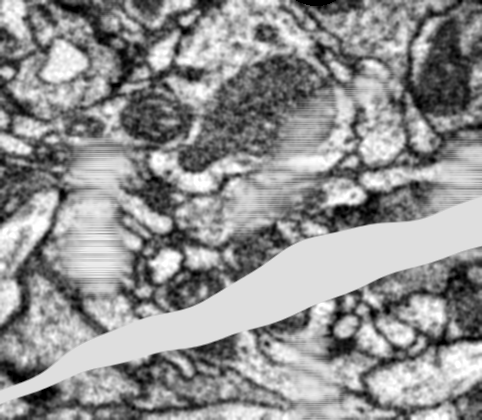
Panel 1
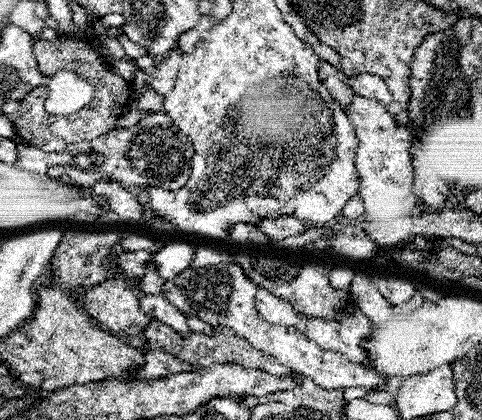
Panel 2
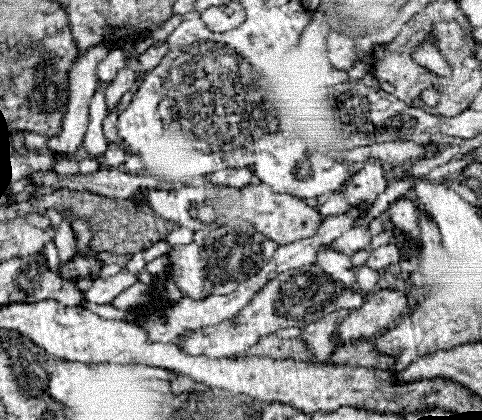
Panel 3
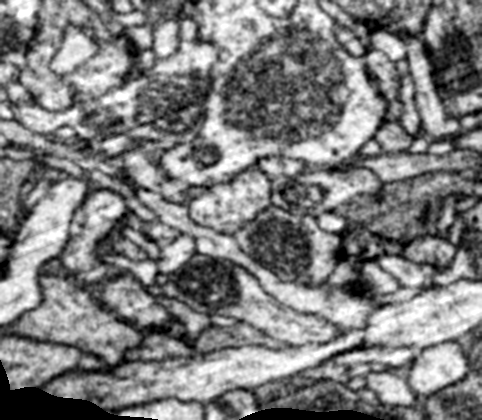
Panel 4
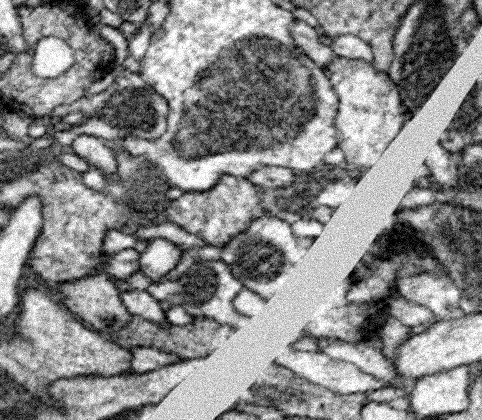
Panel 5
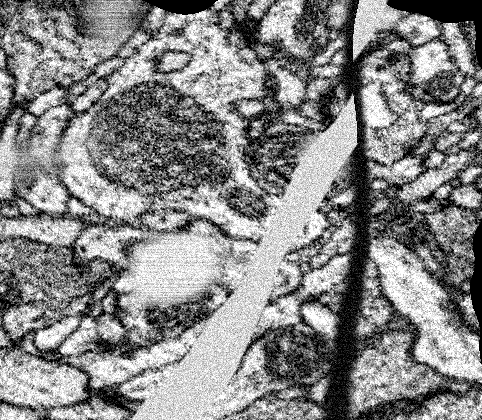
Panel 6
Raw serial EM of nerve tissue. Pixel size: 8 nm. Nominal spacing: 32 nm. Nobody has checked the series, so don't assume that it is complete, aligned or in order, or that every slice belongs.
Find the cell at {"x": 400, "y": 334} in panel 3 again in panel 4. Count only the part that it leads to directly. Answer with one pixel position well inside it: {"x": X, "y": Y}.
{"x": 66, "y": 316}

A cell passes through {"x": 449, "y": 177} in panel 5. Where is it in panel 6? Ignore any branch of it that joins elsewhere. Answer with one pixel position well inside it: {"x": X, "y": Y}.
{"x": 0, "y": 185}

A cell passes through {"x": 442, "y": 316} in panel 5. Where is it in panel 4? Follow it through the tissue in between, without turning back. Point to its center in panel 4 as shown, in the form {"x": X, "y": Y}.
{"x": 439, "y": 252}

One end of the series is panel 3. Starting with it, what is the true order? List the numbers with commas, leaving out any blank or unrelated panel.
3, 4, 6, 1, 2, 5

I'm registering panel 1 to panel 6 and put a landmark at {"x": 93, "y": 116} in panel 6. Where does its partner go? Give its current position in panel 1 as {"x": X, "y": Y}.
{"x": 332, "y": 88}

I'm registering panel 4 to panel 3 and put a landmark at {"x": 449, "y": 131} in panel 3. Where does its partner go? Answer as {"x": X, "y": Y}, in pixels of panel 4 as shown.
{"x": 56, "y": 125}

